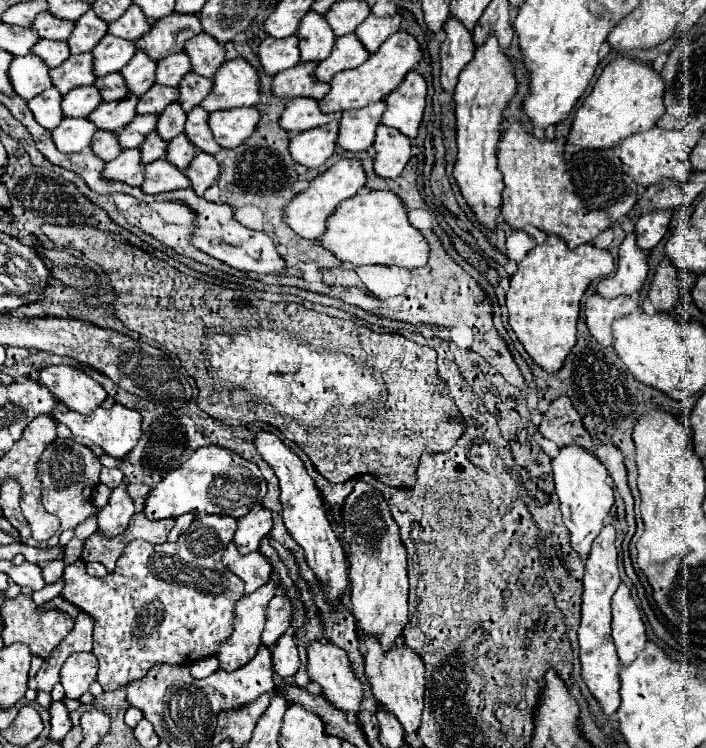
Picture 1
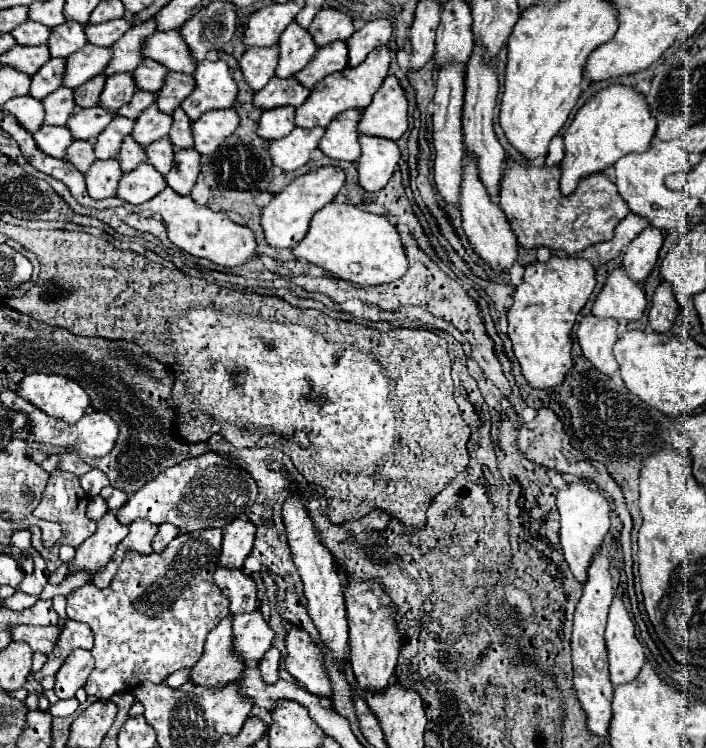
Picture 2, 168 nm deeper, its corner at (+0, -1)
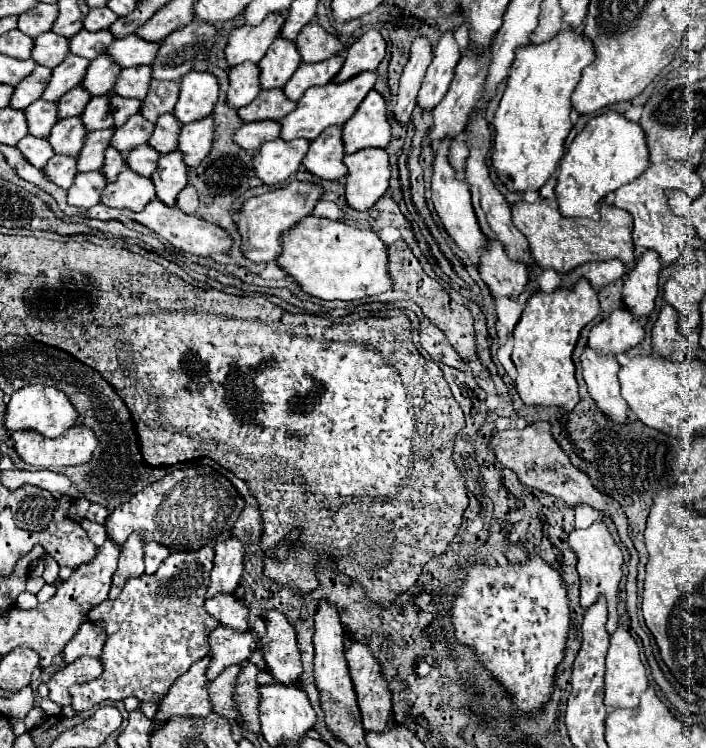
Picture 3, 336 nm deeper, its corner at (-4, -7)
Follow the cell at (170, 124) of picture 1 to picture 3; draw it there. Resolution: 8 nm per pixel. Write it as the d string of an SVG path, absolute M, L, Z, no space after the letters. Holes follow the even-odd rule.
M135 113L135 115L131 115L131 119L127 119L125 125L115 127L109 145L121 153L131 151L131 147L147 143L147 135L151 135L151 127L153 127L153 123L149 123L139 113Z

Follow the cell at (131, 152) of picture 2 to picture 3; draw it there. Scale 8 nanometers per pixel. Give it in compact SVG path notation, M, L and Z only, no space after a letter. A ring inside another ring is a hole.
M109 147L107 151L105 151L105 159L103 159L103 175L105 175L105 179L111 183L111 181L115 181L115 175L119 175L119 171L123 171L125 167L123 167L123 155L119 153L119 151L115 151L113 147Z

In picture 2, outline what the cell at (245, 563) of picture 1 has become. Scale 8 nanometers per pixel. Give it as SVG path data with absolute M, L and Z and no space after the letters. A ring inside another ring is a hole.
M217 567L215 583L231 599L231 613L253 613L257 609L257 583L243 569Z

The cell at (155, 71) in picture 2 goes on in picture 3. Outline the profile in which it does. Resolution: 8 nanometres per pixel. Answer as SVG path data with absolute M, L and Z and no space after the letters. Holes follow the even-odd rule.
M139 65L139 67L131 67L131 69L123 69L113 85L113 91L121 97L135 97L135 99L143 99L143 95L147 95L147 87L151 81L151 69L147 65Z

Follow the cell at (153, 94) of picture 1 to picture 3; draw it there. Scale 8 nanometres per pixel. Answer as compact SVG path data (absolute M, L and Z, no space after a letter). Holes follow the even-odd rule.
M111 95L111 107L113 107L113 121L117 125L123 125L131 115L139 111L139 99L125 99L119 95Z

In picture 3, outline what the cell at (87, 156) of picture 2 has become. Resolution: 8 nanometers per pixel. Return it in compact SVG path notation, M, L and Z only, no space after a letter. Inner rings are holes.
M55 155L47 161L47 165L43 167L45 177L55 183L61 189L71 187L73 179L75 179L75 157L65 157L65 155Z

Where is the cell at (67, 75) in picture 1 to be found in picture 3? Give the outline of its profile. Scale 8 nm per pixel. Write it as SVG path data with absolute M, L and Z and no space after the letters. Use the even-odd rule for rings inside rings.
M35 67L35 71L31 75L27 75L27 79L23 79L15 87L15 91L9 99L9 107L23 109L23 107L29 107L33 101L41 99L43 87L47 87L47 79L51 79L51 69Z

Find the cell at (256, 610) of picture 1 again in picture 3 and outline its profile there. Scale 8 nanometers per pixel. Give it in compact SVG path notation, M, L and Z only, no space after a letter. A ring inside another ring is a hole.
M209 657L193 663L187 673L183 673L163 697L159 711L153 719L153 729L167 723L171 717L207 717L211 713L211 703L207 703L207 663Z

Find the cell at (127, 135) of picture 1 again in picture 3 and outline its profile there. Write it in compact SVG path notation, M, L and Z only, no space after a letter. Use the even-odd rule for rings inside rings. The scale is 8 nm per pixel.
M113 129L103 131L91 131L85 137L85 143L77 155L77 171L95 171L103 167L103 151L109 147L107 139L111 139Z

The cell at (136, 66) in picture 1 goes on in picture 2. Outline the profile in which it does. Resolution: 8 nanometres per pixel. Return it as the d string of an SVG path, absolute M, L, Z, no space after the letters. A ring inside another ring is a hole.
M115 73L107 77L103 95L101 95L101 107L117 111L121 105L131 101L131 97L137 91L137 83L133 73Z

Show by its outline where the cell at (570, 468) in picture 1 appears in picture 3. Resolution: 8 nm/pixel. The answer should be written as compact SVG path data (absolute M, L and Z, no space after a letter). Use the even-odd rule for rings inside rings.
M595 521L589 529L575 529L569 535L569 545L577 555L577 571L581 577L581 607L591 607L601 595L607 599L609 617L607 617L607 633L611 635L617 629L617 585L623 577L623 553L611 537L607 525L603 521Z

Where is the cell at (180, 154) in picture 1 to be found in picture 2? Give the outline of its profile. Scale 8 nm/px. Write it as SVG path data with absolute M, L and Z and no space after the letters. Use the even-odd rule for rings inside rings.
M169 139L147 145L147 163L155 165L155 169L159 169L163 175L167 175L173 169L175 165L173 157L175 157L175 147Z

